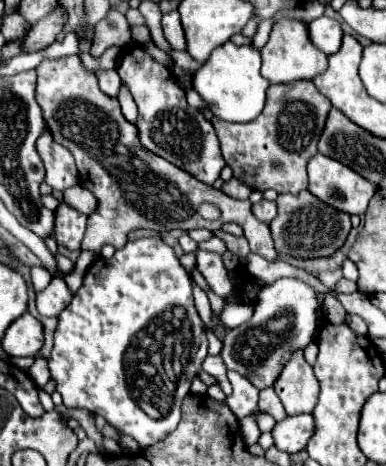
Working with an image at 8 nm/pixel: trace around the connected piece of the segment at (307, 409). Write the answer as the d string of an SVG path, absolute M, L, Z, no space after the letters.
M296 350L296 354L292 354L292 358L286 362L274 390L280 396L288 416L312 414L320 386L316 382L312 366L304 360L302 350Z

